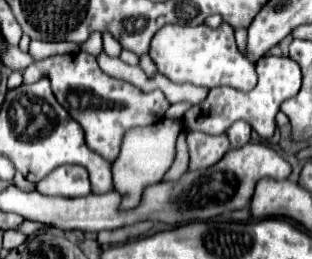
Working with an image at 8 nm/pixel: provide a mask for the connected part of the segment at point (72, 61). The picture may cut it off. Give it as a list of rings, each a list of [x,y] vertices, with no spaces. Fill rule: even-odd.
[[[86,52],[52,56],[52,58],[30,64],[24,70],[24,84],[34,84],[42,76],[44,78],[48,76],[56,100],[84,128],[86,144],[90,146],[90,150],[102,154],[110,162],[118,156],[122,134],[130,126],[154,124],[154,122],[162,120],[166,110],[170,108],[170,102],[166,100],[166,96],[160,90],[142,92],[140,88],[134,88],[132,84],[128,84],[124,80],[110,78],[108,74],[104,74],[98,68],[96,58]]]

